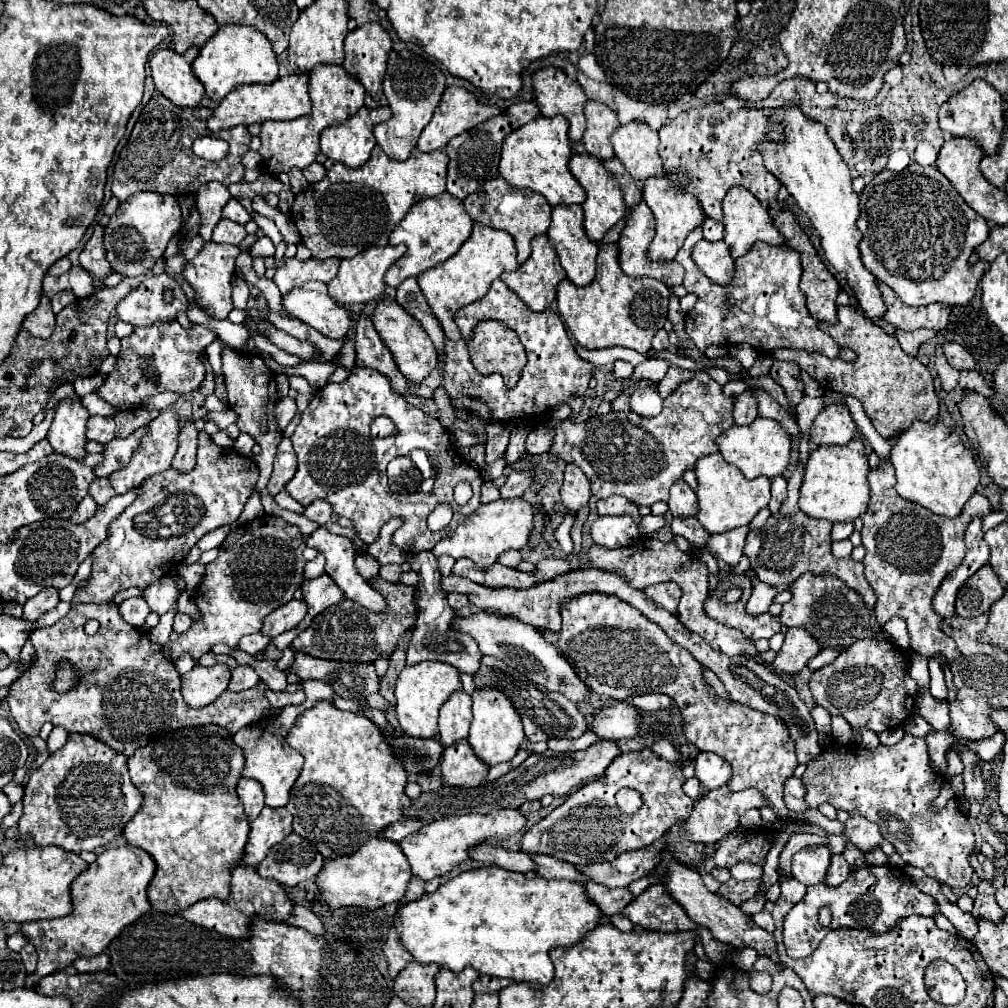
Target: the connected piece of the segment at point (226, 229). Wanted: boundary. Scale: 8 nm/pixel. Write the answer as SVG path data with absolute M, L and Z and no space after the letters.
M220 219L220 223L216 225L216 231L214 231L214 235L212 235L212 241L214 241L214 243L230 243L230 245L238 245L244 237L246 237L244 225L236 223L236 221Z

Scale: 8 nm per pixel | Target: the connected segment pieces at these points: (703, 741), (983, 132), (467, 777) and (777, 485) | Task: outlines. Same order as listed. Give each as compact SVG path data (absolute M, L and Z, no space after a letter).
M604 593L580 595L564 603L560 607L560 615L562 615L562 629L560 629L560 639L558 639L560 653L568 659L568 663L574 667L576 675L580 677L580 681L592 693L600 697L612 697L614 701L624 701L628 697L642 695L642 693L670 695L678 703L680 713L686 719L686 725L684 725L686 739L694 743L700 751L718 753L722 759L726 759L732 765L732 783L728 787L732 791L756 787L772 803L776 817L780 817L782 821L788 819L788 807L782 799L782 789L784 789L784 781L792 777L794 769L798 767L798 761L794 755L792 741L788 737L788 729L784 727L780 719L772 715L764 715L736 701L718 699L712 687L704 681L702 667L696 659L692 659L690 651L686 651L686 663L684 663L682 661L684 649L680 645L672 643L672 639L668 639L668 635L664 635L664 631L660 631L656 623L644 619L644 615L640 615L640 611L636 611L632 605L622 603L620 599L612 595L604 595Z
M982 79L972 81L966 89L952 95L940 107L938 119L940 119L940 129L944 133L950 133L954 137L968 137L968 139L976 141L986 155L996 155L996 151L1000 147L1000 141L1002 141L1002 133L1006 129L1002 97L990 83L986 83Z
M460 739L460 743L454 743L444 749L440 771L446 785L464 787L464 789L472 789L480 785L482 779L488 775L488 767L484 767L484 763L476 759L466 739Z
M774 477L772 479L772 501L770 501L770 511L776 513L786 499L786 479L784 477Z

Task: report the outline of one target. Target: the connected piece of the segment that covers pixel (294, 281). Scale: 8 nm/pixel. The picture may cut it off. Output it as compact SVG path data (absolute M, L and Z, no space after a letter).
M296 257L284 259L280 267L276 267L276 285L282 295L288 295L294 287L300 287L308 281L330 283L340 267L340 259L306 259L300 261Z

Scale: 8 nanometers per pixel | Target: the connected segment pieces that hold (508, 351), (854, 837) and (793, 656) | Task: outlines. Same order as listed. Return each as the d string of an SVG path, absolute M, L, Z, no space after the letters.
M480 321L476 325L476 329L472 331L472 337L468 341L468 353L470 353L470 361L474 365L474 369L482 375L490 375L490 373L500 373L504 377L504 385L506 389L516 387L520 373L526 365L526 351L524 345L520 343L520 339L516 337L516 331L512 331L506 323L500 321Z
M850 815L850 819L844 823L846 827L846 835L848 839L864 853L880 847L882 843L882 835L880 835L880 829L876 827L876 823L870 823L866 821L862 815Z
M788 629L786 639L782 649L776 653L774 661L768 665L768 669L772 671L780 671L780 673L788 673L794 675L798 673L810 657L814 657L818 651L822 651L822 647L816 643L816 639L812 639L812 635L808 635L808 631L804 629Z

